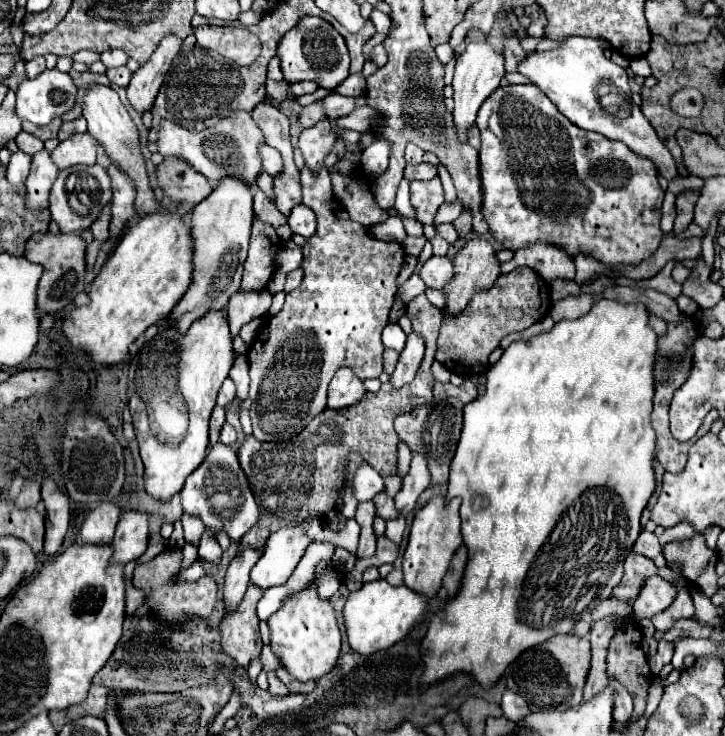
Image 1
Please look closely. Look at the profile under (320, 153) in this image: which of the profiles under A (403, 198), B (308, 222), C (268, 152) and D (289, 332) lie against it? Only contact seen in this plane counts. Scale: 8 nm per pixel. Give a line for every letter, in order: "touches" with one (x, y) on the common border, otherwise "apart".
A: apart
B: apart
C: apart
D: touches (312, 171)

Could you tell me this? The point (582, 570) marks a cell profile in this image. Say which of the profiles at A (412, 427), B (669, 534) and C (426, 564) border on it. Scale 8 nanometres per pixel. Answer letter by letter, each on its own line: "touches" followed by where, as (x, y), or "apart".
A: touches (459, 436)
B: apart
C: touches (458, 514)

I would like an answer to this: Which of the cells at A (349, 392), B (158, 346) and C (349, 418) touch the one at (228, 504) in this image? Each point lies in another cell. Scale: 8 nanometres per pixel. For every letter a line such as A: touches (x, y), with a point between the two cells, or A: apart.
A: apart
B: touches (195, 469)
C: touches (251, 491)

